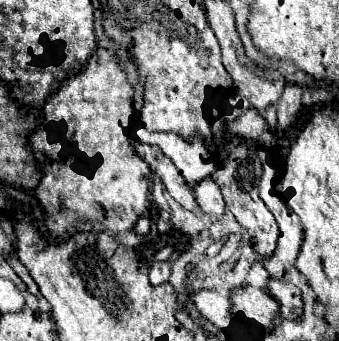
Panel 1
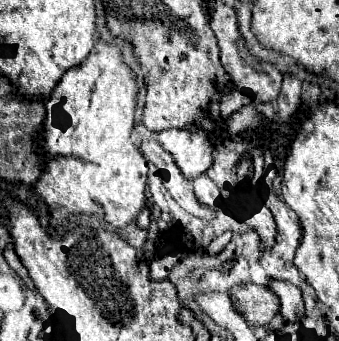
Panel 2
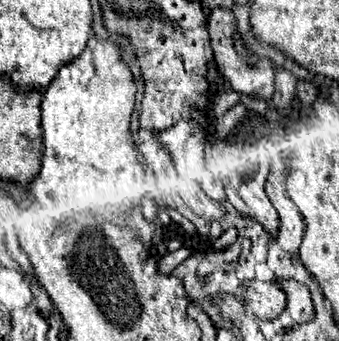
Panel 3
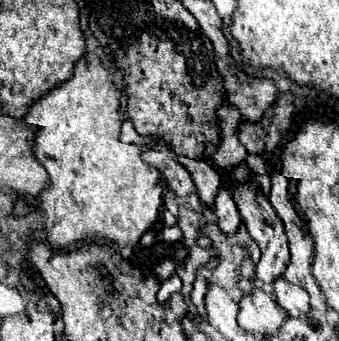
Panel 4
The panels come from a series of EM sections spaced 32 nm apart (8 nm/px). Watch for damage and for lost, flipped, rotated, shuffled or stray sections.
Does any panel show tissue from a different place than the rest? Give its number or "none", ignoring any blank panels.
none

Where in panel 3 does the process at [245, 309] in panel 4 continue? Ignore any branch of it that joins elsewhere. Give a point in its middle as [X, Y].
[269, 300]

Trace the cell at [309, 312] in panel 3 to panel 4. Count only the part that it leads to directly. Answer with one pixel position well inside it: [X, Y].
[297, 303]

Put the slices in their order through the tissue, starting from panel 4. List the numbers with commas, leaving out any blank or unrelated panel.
4, 1, 2, 3

